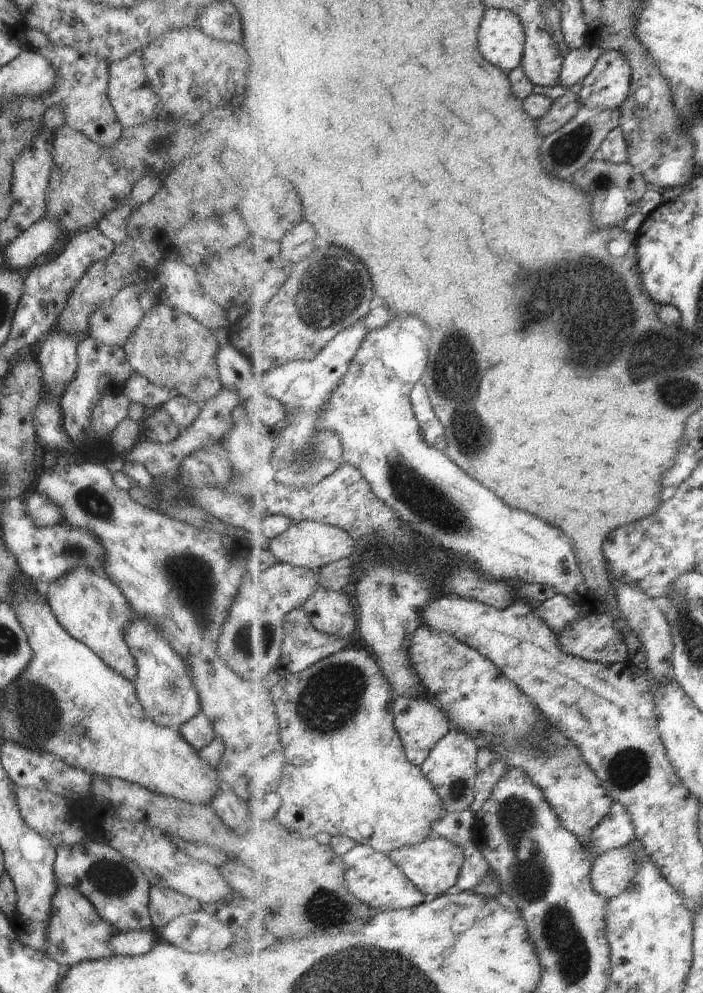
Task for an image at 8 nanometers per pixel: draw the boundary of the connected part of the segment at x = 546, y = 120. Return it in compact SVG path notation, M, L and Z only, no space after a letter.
M568 93L554 100L552 111L546 117L536 120L536 125L543 136L557 132L569 124L581 110L579 94Z

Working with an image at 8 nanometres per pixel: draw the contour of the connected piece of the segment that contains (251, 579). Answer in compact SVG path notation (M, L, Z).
M279 562L263 572L243 573L217 637L216 646L223 662L242 679L272 681L277 676L286 637L285 617L293 609L303 607L318 590L321 586L317 570L287 563Z

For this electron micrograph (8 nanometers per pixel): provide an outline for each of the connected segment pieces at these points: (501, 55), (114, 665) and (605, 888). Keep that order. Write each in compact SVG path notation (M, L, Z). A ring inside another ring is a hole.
M488 8L478 32L478 41L483 56L505 72L510 73L522 66L526 28L512 10Z
M75 567L54 581L48 582L44 593L53 616L71 638L82 642L113 672L133 682L135 659L125 644L122 628L135 617L121 591L102 573L85 567Z
M630 846L619 847L604 852L594 860L591 882L600 895L612 899L632 886L638 868L638 858Z

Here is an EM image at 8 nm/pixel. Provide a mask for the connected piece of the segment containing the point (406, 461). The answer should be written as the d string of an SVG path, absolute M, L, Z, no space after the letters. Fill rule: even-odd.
M415 315L393 316L391 324L369 332L352 360L349 372L340 380L328 400L326 411L320 416L319 428L336 432L340 436L346 462L356 466L371 485L373 494L390 506L426 542L451 556L459 556L467 565L490 578L552 586L558 594L579 603L582 614L558 635L558 643L565 652L608 665L627 661L629 654L624 630L610 611L606 599L586 585L573 541L560 528L539 520L537 516L515 510L503 502L500 496L495 496L495 492L463 472L446 452L433 448L424 439L410 394L422 380L430 363L431 338L429 326Z

